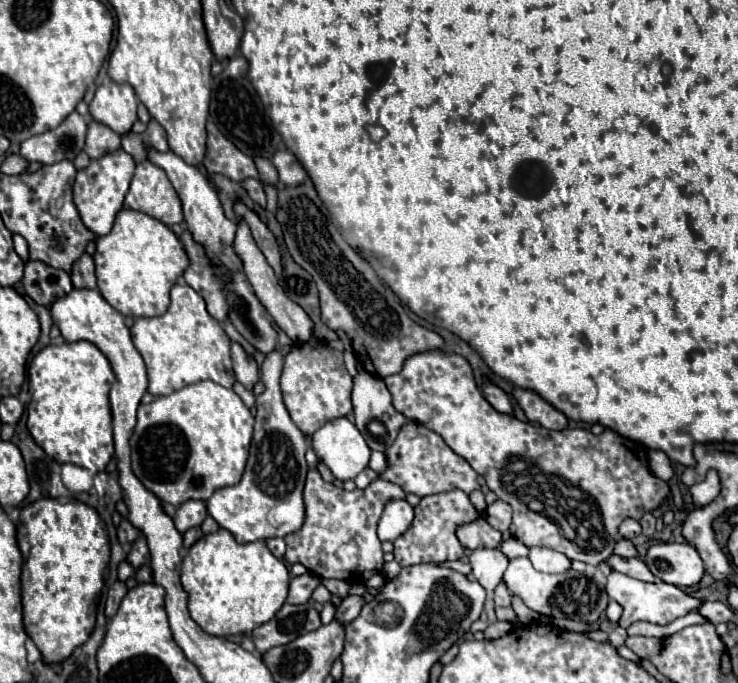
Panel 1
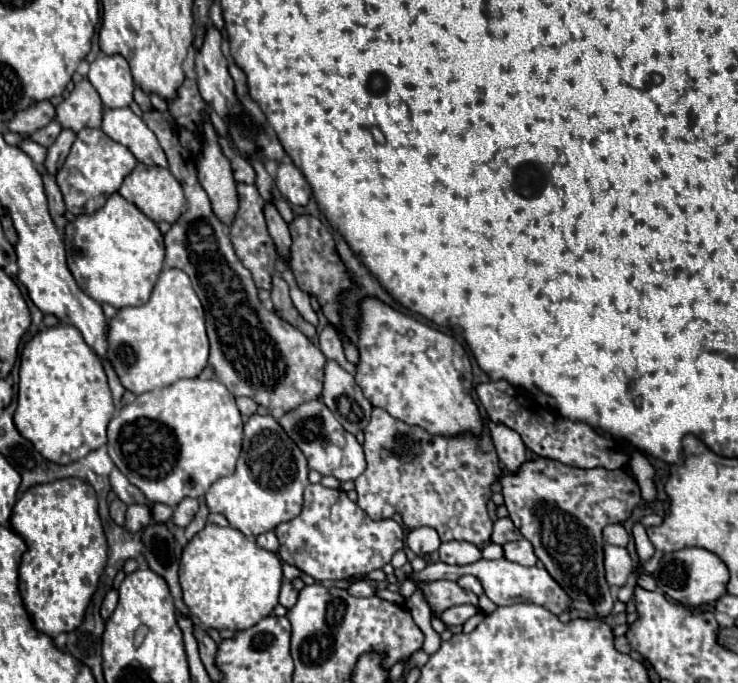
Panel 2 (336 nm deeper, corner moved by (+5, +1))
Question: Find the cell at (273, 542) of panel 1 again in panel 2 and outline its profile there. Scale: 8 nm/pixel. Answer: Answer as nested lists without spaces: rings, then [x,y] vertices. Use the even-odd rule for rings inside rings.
[[[268,531],[268,533],[262,533],[256,537],[256,543],[262,547],[262,549],[268,549],[268,551],[278,551],[278,539],[274,535],[274,531]]]

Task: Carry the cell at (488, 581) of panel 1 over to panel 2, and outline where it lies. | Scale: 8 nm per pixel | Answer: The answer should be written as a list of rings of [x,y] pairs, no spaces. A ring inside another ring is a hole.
[[[468,541],[442,543],[438,553],[440,553],[440,559],[448,565],[472,565],[478,559],[482,559],[480,549]]]

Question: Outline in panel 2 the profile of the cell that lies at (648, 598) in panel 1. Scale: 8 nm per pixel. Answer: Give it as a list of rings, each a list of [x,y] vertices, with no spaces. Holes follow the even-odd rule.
[[[606,545],[604,547],[604,567],[606,567],[608,585],[624,587],[626,585],[626,577],[632,575],[634,563],[632,563],[626,547]]]

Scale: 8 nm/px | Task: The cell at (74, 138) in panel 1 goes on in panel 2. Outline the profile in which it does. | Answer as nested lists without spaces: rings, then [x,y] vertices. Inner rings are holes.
[[[42,101],[42,103],[36,103],[34,107],[30,107],[22,113],[16,113],[16,117],[10,121],[8,127],[12,133],[18,133],[22,139],[26,139],[34,131],[46,127],[54,117],[56,117],[54,105],[50,101]]]

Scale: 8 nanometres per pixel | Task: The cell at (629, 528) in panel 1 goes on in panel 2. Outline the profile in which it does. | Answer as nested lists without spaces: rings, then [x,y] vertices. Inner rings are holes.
[[[606,525],[606,529],[604,529],[604,541],[608,541],[610,545],[626,547],[628,533],[626,533],[626,529],[622,525]]]

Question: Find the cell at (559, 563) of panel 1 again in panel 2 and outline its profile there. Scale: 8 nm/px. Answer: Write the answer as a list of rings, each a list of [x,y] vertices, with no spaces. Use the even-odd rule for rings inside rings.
[[[518,539],[518,541],[510,541],[504,545],[504,557],[518,563],[518,565],[526,565],[532,567],[538,563],[538,557],[534,553],[534,547],[530,541],[526,539]]]

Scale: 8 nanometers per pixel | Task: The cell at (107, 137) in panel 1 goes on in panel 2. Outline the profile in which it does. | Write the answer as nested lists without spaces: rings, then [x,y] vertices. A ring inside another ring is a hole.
[[[86,79],[76,83],[74,91],[64,99],[62,105],[56,107],[56,119],[60,121],[60,125],[74,133],[86,127],[98,129],[102,125],[102,115],[102,101]]]

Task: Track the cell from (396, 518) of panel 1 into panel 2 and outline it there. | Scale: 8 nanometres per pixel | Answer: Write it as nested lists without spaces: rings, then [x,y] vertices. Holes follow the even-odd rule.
[[[416,527],[416,529],[410,529],[408,535],[406,535],[406,545],[416,553],[416,555],[422,555],[422,553],[432,553],[440,547],[440,537],[438,533],[434,533],[434,529],[430,527]]]

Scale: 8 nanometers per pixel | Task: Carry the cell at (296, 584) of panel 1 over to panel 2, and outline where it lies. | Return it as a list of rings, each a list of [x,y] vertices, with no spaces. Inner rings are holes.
[[[284,583],[280,589],[280,603],[290,609],[296,605],[296,601],[298,601],[298,589],[292,583]]]

